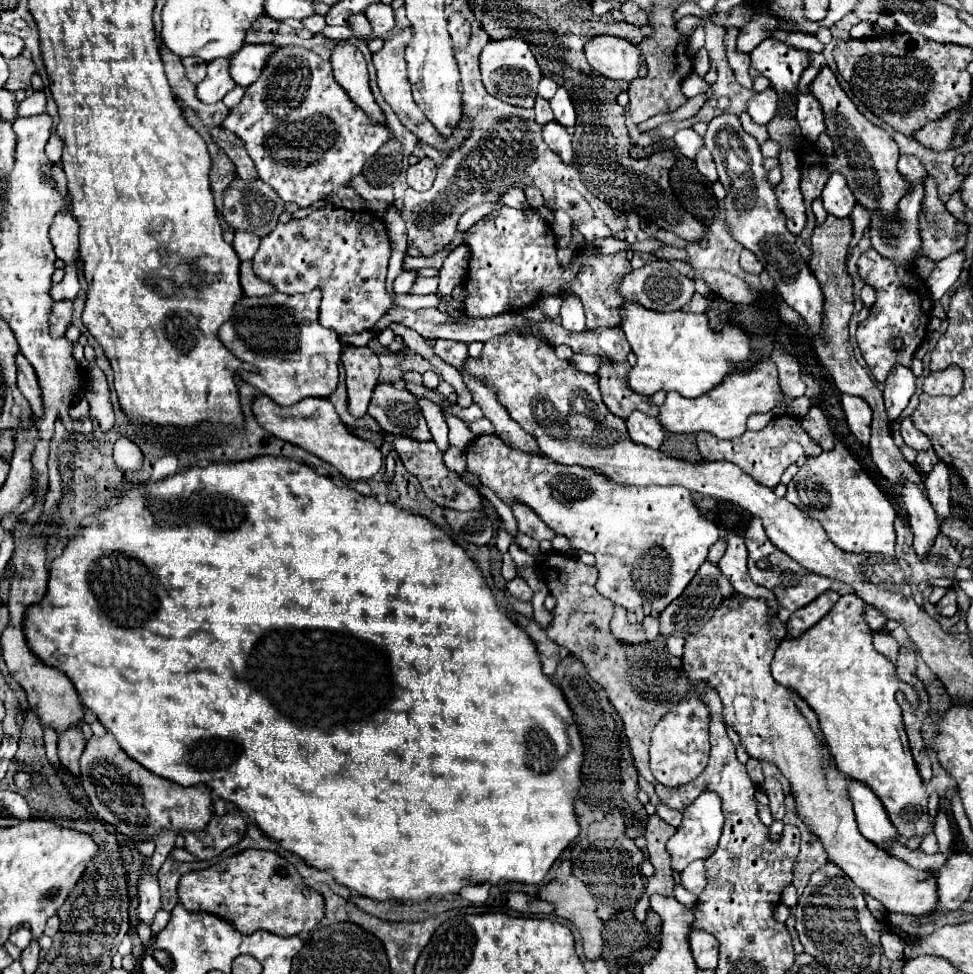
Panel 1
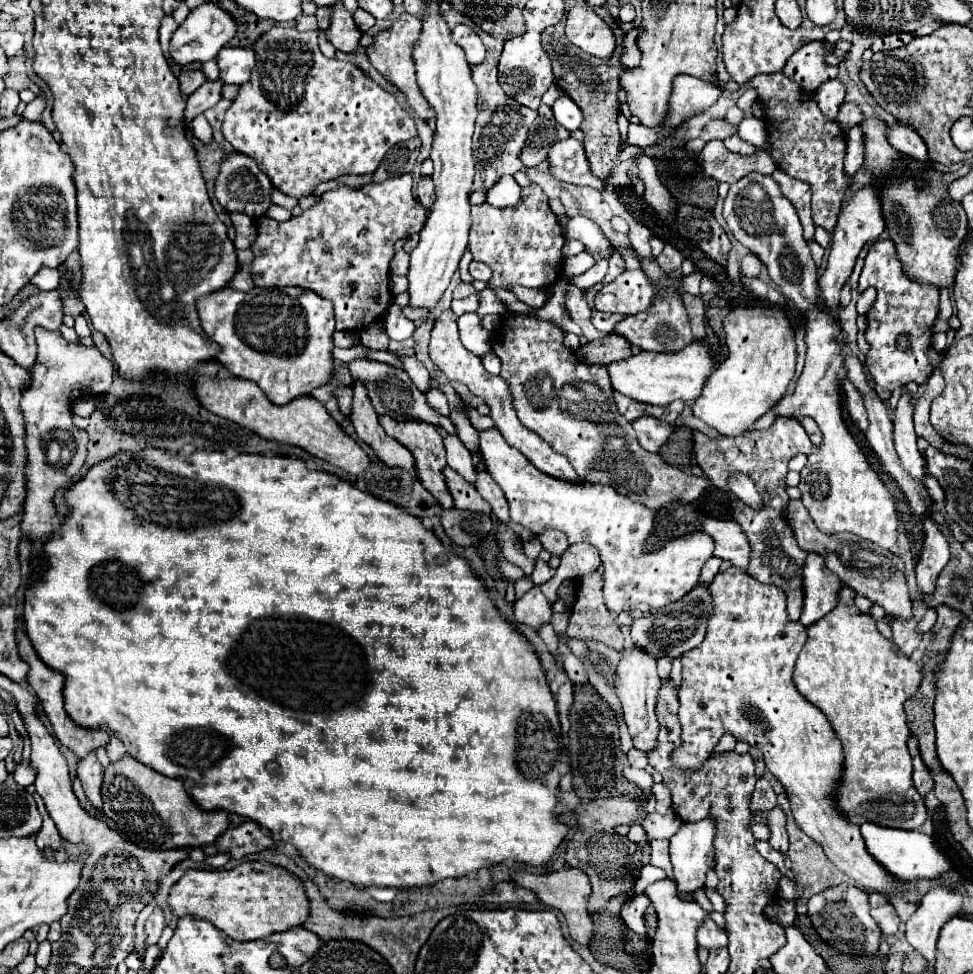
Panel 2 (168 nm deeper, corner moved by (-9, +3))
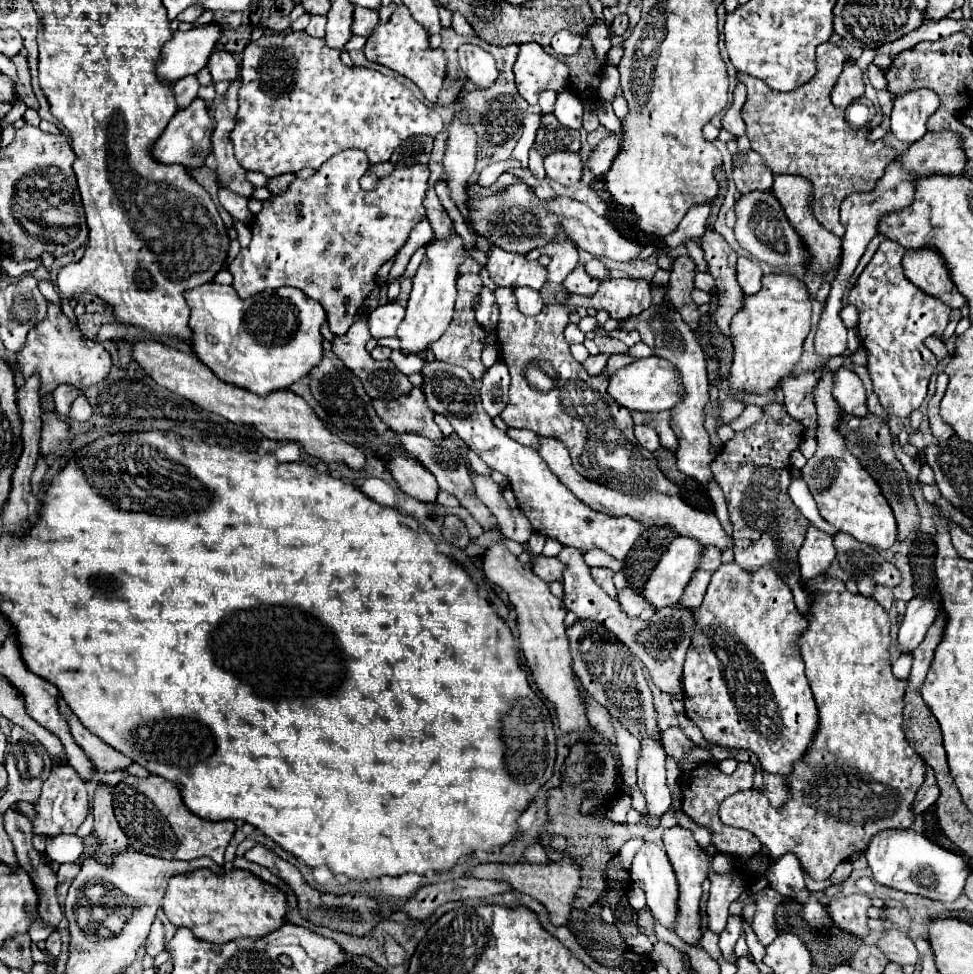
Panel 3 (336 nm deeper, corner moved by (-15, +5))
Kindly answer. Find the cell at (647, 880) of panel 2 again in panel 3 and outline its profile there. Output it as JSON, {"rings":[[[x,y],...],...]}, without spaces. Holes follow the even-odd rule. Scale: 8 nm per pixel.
{"rings":[[[630,885],[630,889],[628,889],[626,897],[628,897],[628,903],[632,905],[632,909],[640,911],[640,909],[644,909],[644,907],[646,907],[646,897],[644,897],[644,891],[642,891],[638,885]]]}

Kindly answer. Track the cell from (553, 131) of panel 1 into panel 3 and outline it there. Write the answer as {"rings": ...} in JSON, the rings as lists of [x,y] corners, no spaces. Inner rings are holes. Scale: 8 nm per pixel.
{"rings":[[[558,151],[544,157],[544,169],[552,181],[558,181],[562,185],[576,185],[582,179],[584,163],[580,153]]]}

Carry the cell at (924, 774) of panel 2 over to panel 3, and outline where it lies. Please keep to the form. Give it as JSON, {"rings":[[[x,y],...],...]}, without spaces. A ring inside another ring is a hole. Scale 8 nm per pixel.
{"rings":[[[928,769],[928,773],[926,773],[926,781],[924,781],[924,785],[918,789],[916,799],[914,799],[914,803],[912,803],[912,813],[914,813],[916,817],[922,815],[930,805],[936,803],[938,795],[940,795],[940,791],[938,791],[938,785],[936,785],[934,771]]]}

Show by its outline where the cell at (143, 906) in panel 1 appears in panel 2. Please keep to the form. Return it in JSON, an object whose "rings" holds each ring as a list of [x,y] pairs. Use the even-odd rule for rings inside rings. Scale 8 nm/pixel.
{"rings":[[[156,907],[154,913],[152,913],[152,915],[148,917],[148,921],[146,921],[146,935],[148,935],[146,945],[158,943],[160,933],[162,933],[164,927],[166,927],[166,923],[164,923],[164,911],[162,911],[160,907]]]}

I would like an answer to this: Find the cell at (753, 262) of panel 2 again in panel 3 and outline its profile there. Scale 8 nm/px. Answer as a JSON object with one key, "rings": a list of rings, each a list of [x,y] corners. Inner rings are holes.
{"rings":[[[738,257],[736,279],[738,279],[744,295],[754,295],[762,287],[762,283],[760,283],[762,269],[760,269],[760,265],[756,261],[752,261],[748,257]]]}

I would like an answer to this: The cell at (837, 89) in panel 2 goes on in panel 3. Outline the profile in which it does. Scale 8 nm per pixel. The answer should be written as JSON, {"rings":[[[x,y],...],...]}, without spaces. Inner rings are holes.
{"rings":[[[846,61],[844,69],[838,77],[838,83],[832,91],[832,103],[840,109],[846,109],[854,99],[864,95],[864,79],[862,79],[862,69],[852,63]]]}

